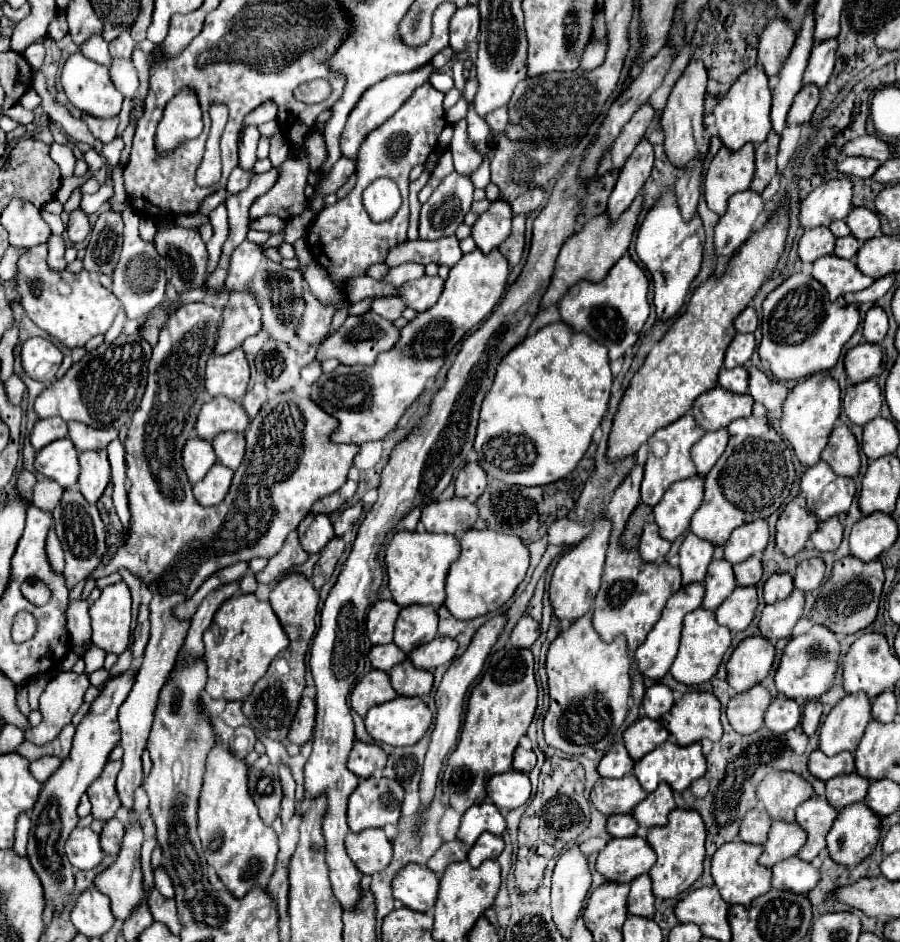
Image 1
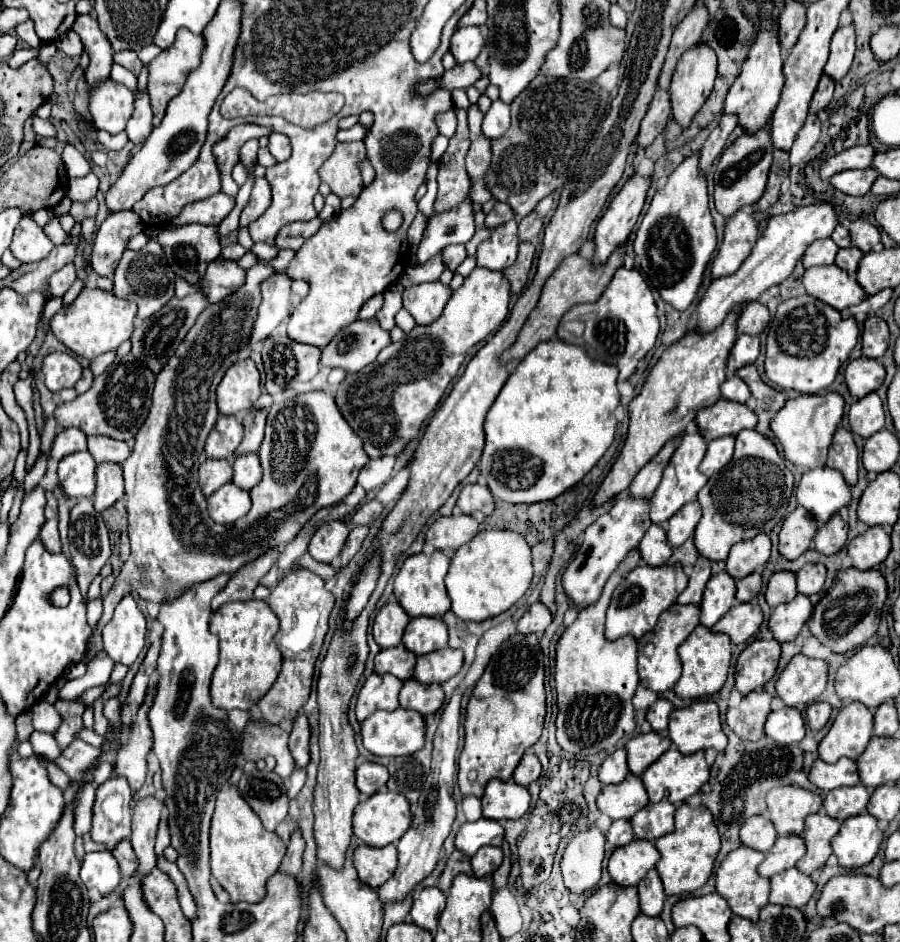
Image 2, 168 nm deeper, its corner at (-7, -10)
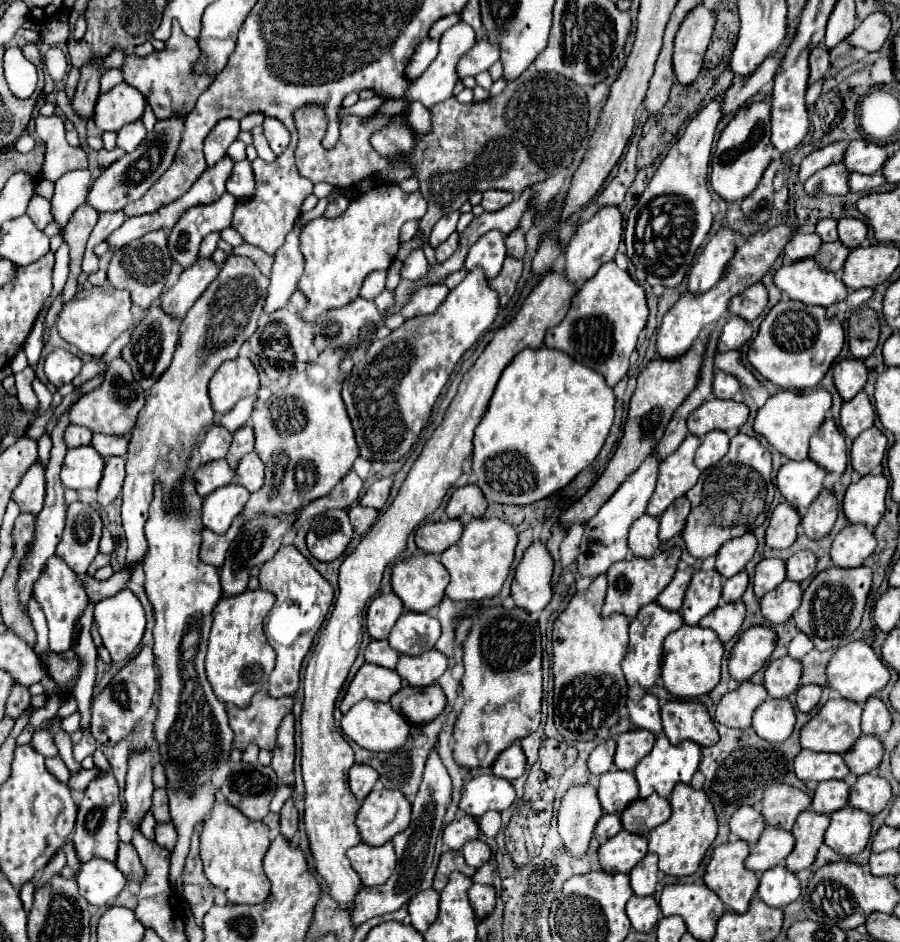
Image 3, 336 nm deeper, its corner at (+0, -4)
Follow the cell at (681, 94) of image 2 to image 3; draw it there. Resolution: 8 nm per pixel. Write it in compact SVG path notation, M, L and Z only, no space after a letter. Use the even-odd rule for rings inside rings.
M698 4L690 10L686 20L680 24L680 30L674 40L674 70L680 84L690 84L696 80L706 46L714 32L716 12Z

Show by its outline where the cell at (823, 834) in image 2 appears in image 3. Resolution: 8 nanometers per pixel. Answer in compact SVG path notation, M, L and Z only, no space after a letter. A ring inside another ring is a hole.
M802 812L792 828L792 836L796 838L796 846L786 858L784 866L792 870L794 874L812 866L818 848L824 842L824 832L828 828L830 816L826 814L816 814L816 812Z

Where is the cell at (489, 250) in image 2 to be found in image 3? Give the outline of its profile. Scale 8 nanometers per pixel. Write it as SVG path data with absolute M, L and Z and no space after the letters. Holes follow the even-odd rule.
M490 230L470 248L466 258L466 270L482 268L486 280L492 280L502 270L504 258L506 258L504 234L498 230Z

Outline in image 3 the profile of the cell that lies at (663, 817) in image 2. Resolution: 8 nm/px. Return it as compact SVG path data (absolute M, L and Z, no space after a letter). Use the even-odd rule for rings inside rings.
M652 794L646 800L634 800L634 804L630 804L630 808L626 808L620 818L624 830L644 836L670 818L670 804L666 798Z

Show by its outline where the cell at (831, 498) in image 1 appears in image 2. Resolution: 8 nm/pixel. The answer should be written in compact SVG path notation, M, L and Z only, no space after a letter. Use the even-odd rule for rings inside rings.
M829 466L807 470L797 486L797 502L807 508L819 524L851 504L851 488L841 474Z

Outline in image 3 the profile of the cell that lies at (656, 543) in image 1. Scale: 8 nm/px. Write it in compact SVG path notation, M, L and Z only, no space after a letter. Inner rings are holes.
M640 516L628 534L628 548L632 550L634 556L642 556L642 558L650 558L656 548L660 546L658 540L658 518L654 516Z

